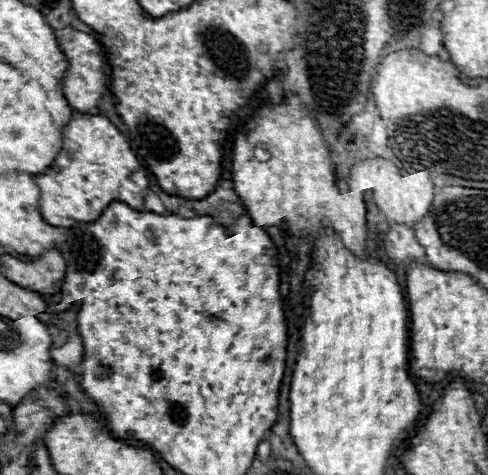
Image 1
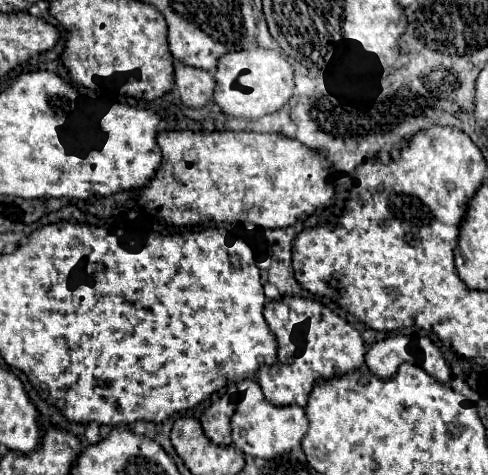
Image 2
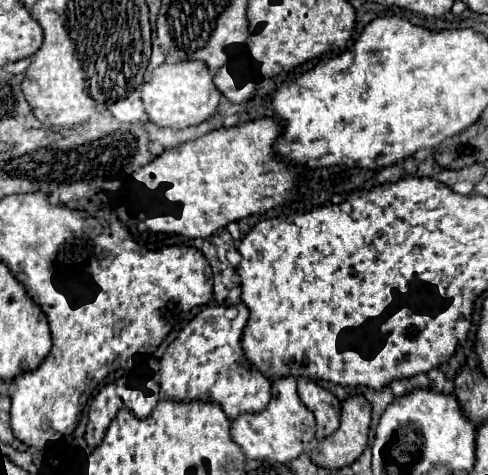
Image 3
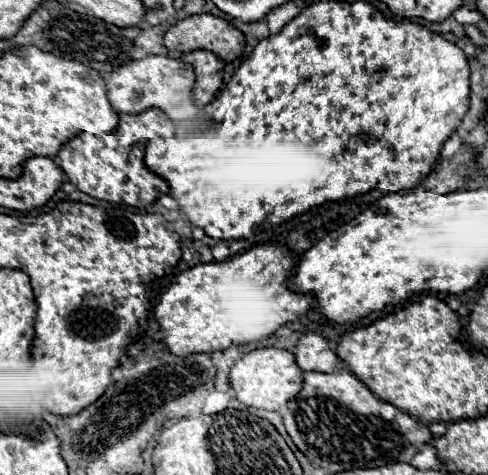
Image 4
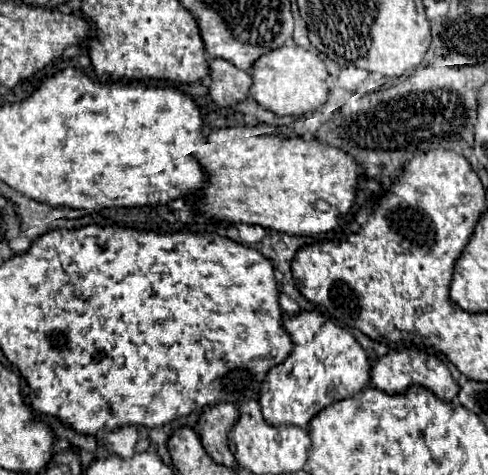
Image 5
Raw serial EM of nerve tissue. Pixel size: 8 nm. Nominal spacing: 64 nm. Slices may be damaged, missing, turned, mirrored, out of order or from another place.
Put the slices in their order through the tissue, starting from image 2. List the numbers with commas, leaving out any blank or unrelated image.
2, 3, 4, 5, 1

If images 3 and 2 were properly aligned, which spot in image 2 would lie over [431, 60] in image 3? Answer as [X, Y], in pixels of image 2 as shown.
[10, 125]

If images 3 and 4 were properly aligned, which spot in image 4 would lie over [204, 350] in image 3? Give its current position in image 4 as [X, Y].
[120, 176]

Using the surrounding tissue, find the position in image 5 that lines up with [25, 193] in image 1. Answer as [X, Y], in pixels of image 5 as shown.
[293, 441]

